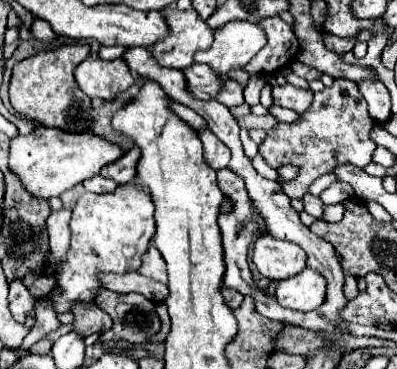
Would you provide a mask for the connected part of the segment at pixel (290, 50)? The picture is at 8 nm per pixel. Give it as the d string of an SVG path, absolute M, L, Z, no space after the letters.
M279 16L267 17L259 25L267 33L267 45L261 49L257 59L253 59L253 63L245 65L251 75L277 71L293 61L295 53L299 51L299 41L295 39L295 33Z

